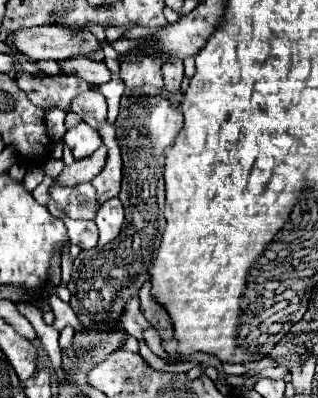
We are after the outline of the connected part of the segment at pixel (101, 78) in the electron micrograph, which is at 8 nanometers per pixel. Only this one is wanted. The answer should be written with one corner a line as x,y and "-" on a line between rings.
76,56
76,58
70,58
70,60
60,60
58,64
64,70
64,74
78,76
78,78
86,80
92,86
106,84
112,78
112,72
106,68
104,62
96,62
96,60
90,60
86,56

